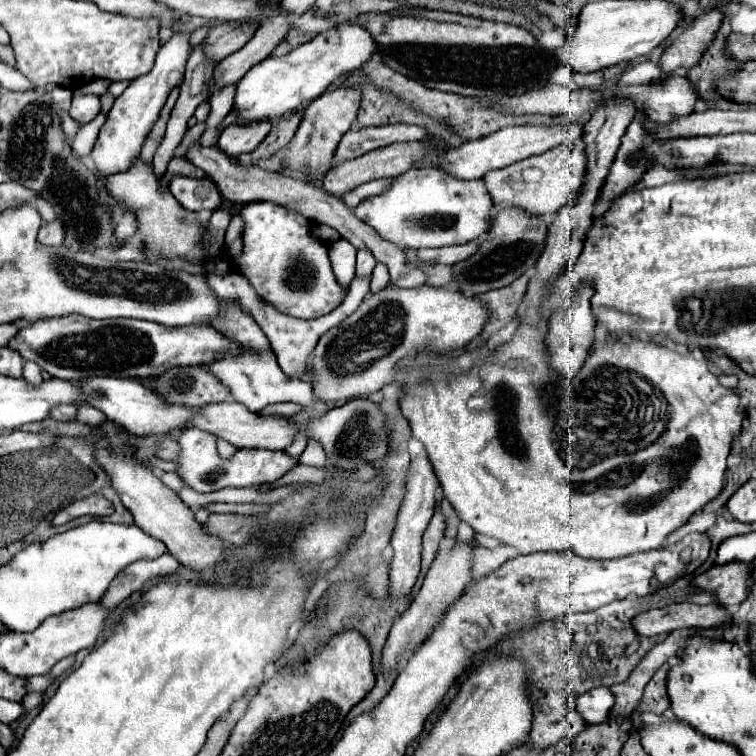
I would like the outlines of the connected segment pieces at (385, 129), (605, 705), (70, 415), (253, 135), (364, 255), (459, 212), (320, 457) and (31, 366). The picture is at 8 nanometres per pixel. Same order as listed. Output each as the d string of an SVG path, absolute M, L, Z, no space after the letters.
M383 125L383 127L361 127L361 129L349 129L341 143L337 145L335 159L347 161L361 157L369 151L387 147L391 143L399 141L423 141L427 139L427 131L417 125Z
M597 687L587 693L581 693L573 699L573 709L581 715L585 723L603 723L609 717L615 697L607 687Z
M61 405L61 407L55 407L51 417L57 419L57 421L77 421L77 409L75 405Z
M255 123L255 125L229 125L225 127L219 145L223 147L223 153L227 153L229 157L239 157L241 153L251 153L251 149L255 149L269 133L271 123Z
M365 249L357 253L357 277L369 277L373 273L373 267L377 265L375 257Z
M409 169L397 175L381 195L371 195L355 207L355 217L373 227L385 241L399 247L447 247L477 239L489 225L491 195L481 179L463 181L439 169Z
M309 439L307 449L305 449L305 451L303 451L303 455L299 457L299 461L301 461L301 463L305 463L305 465L323 467L323 465L325 465L325 451L323 451L321 443L319 443L319 441L315 441L315 439Z
M25 361L25 365L23 365L23 377L27 381L39 385L39 381L41 381L41 369L39 369L39 365L35 365L33 361Z

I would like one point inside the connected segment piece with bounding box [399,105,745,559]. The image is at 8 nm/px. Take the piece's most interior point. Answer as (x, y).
(543, 465)

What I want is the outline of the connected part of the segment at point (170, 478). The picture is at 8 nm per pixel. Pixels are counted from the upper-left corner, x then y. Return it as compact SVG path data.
M159 473L159 479L161 479L169 489L173 489L173 491L179 491L179 489L183 487L183 481L181 481L181 477L179 477L177 473Z

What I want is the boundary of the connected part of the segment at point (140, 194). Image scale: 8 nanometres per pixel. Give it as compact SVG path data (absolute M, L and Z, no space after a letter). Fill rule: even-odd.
M141 159L125 173L111 175L107 179L107 187L111 195L121 201L123 209L135 209L139 217L139 235L145 243L145 253L149 261L153 263L157 257L181 257L189 261L201 261L207 259L205 251L201 249L201 235L205 227L197 221L197 213L183 211L177 205L177 199L171 197L169 191L159 189L159 179L153 175L153 167L143 163Z

